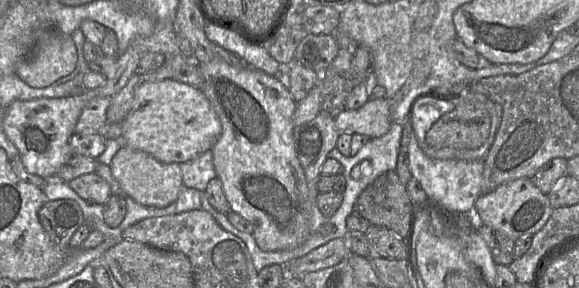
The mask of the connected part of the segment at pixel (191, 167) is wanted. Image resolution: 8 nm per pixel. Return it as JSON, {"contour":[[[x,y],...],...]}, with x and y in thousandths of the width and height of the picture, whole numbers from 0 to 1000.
{"contour":[[[359,521],[342,545],[309,569],[316,646],[354,663],[363,625],[375,615],[368,538]]]}

